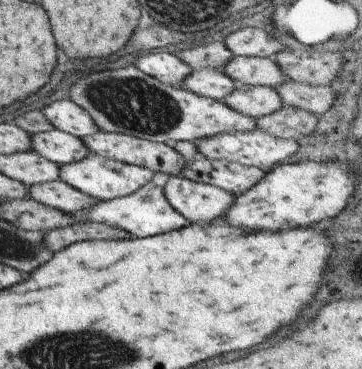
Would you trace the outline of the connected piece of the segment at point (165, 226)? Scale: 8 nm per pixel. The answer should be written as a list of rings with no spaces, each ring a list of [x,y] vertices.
[[[155,173],[149,183],[133,194],[101,201],[93,205],[88,211],[76,211],[70,215],[73,215],[77,222],[97,221],[101,224],[105,223],[126,230],[139,238],[152,237],[186,227],[190,222],[169,204],[165,196],[164,186],[168,179],[168,175]]]

